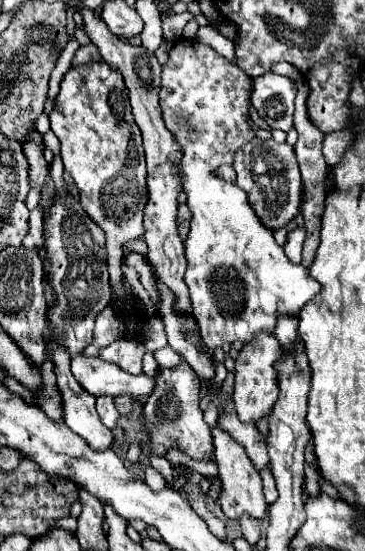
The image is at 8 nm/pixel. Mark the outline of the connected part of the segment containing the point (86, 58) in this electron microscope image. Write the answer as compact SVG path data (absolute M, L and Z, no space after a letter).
M89 43L89 45L85 45L85 47L79 47L79 51L75 53L71 65L77 67L77 65L93 63L93 61L101 61L101 55L99 55L99 49L95 49L95 47Z

